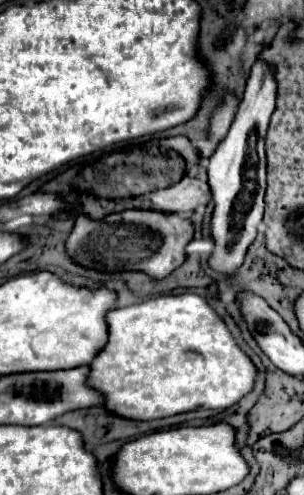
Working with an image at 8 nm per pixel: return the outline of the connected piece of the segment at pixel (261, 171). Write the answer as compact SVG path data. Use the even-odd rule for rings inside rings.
M255 61L251 75L245 85L243 101L237 109L235 121L227 137L219 143L217 151L207 163L209 187L213 195L211 215L211 239L215 249L209 257L209 267L225 277L233 277L245 261L247 247L257 237L259 221L263 219L263 197L265 197L265 131L269 117L275 109L275 77L271 67Z

